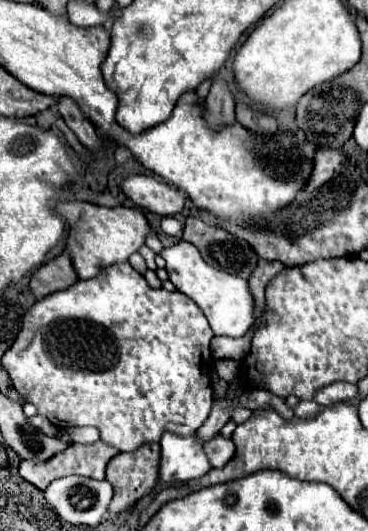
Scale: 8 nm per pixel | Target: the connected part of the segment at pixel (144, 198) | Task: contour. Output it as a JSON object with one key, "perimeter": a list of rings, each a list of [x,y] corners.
{"perimeter":[[[131,175],[121,181],[121,191],[143,209],[149,209],[151,213],[157,213],[161,217],[165,215],[177,215],[181,213],[185,205],[185,193],[157,177],[149,175]]]}

